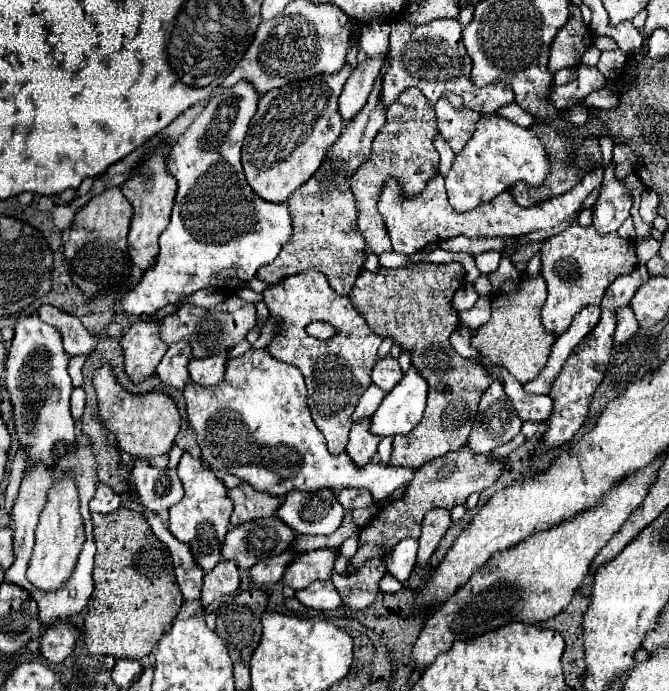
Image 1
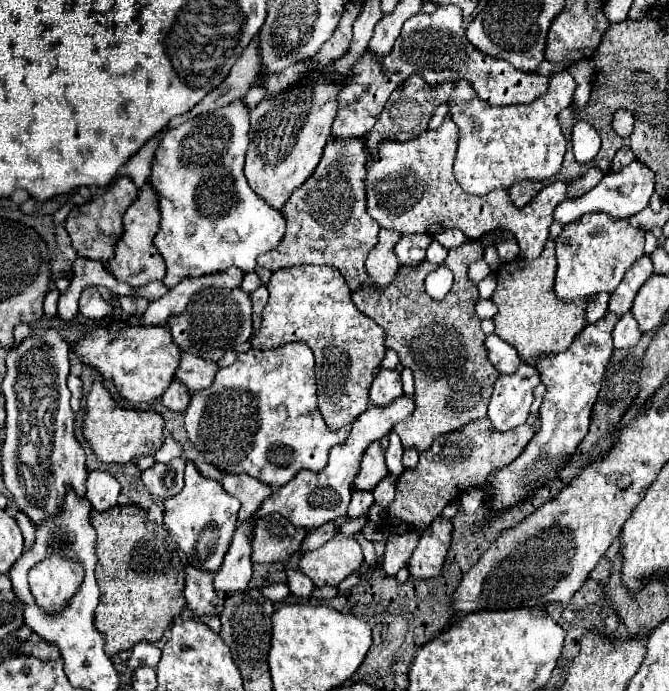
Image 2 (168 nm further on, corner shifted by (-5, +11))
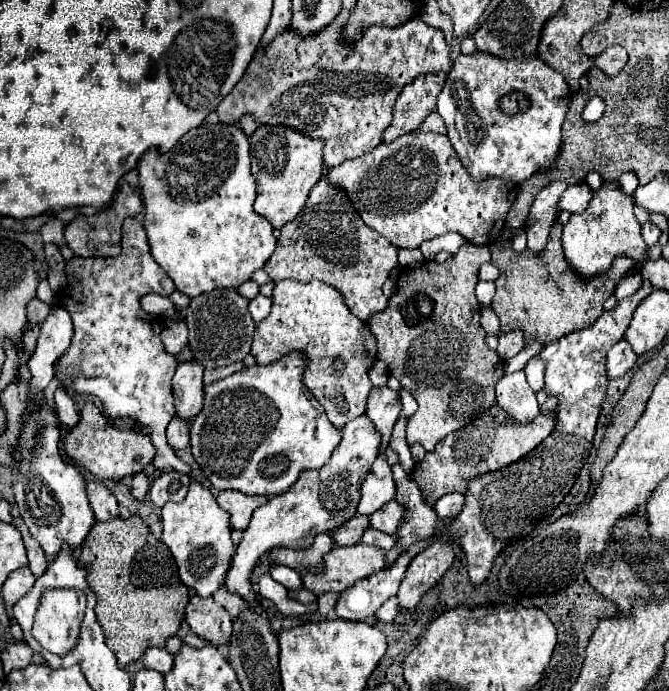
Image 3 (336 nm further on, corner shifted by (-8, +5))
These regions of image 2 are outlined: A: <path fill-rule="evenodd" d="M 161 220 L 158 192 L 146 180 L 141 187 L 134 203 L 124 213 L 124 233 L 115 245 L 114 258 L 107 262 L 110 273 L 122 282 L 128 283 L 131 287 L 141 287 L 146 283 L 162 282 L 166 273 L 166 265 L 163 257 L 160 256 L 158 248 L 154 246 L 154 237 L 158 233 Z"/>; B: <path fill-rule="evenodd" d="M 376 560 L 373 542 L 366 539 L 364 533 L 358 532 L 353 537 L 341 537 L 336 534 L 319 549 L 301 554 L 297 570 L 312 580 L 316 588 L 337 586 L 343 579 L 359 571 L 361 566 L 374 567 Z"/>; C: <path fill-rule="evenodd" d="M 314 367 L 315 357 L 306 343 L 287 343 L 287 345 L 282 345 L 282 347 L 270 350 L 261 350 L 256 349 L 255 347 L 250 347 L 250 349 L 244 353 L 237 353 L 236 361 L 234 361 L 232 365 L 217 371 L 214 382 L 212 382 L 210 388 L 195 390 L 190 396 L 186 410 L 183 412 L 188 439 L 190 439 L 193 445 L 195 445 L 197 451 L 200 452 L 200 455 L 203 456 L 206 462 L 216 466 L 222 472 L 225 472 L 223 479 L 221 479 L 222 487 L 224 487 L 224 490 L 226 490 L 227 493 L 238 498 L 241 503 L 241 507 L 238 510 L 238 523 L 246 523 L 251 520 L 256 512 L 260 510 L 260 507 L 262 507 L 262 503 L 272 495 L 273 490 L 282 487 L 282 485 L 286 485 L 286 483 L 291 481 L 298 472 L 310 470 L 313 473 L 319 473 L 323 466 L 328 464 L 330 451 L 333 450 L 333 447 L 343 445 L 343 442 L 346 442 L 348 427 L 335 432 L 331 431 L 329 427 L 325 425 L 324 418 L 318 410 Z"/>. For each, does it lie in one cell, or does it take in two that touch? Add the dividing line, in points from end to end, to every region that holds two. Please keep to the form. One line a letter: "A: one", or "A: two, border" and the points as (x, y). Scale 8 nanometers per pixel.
A: one
B: two, border (353, 536), (360, 547), (363, 565)
C: two, border (225, 473), (249, 474), (265, 482), (272, 490)

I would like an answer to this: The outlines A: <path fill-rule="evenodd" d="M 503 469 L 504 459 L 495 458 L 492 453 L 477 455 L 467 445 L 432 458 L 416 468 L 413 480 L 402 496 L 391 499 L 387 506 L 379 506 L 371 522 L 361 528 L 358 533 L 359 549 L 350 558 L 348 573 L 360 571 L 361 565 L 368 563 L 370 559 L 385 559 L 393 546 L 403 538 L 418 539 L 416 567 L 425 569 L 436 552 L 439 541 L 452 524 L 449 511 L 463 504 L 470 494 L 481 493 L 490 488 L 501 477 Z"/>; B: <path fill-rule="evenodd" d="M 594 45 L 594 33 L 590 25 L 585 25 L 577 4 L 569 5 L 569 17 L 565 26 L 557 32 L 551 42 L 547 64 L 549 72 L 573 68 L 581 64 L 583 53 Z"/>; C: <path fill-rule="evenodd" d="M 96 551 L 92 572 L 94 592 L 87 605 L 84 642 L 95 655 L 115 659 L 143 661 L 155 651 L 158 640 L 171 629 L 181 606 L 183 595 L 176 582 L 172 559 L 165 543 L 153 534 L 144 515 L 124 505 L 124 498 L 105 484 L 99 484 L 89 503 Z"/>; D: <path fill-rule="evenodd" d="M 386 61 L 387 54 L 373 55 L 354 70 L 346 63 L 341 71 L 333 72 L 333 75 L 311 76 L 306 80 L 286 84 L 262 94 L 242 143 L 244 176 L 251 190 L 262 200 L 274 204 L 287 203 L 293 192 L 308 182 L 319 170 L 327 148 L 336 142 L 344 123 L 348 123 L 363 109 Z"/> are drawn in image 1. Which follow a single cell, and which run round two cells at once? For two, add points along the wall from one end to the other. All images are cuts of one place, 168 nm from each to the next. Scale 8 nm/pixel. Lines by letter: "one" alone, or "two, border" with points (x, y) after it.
A: two, border (448, 511), (441, 507), (431, 509), (421, 520), (421, 530), (418, 539)
B: one
C: two, border (124, 505), (108, 513), (92, 513)
D: two, border (352, 70), (344, 81), (337, 101), (337, 110), (344, 122)

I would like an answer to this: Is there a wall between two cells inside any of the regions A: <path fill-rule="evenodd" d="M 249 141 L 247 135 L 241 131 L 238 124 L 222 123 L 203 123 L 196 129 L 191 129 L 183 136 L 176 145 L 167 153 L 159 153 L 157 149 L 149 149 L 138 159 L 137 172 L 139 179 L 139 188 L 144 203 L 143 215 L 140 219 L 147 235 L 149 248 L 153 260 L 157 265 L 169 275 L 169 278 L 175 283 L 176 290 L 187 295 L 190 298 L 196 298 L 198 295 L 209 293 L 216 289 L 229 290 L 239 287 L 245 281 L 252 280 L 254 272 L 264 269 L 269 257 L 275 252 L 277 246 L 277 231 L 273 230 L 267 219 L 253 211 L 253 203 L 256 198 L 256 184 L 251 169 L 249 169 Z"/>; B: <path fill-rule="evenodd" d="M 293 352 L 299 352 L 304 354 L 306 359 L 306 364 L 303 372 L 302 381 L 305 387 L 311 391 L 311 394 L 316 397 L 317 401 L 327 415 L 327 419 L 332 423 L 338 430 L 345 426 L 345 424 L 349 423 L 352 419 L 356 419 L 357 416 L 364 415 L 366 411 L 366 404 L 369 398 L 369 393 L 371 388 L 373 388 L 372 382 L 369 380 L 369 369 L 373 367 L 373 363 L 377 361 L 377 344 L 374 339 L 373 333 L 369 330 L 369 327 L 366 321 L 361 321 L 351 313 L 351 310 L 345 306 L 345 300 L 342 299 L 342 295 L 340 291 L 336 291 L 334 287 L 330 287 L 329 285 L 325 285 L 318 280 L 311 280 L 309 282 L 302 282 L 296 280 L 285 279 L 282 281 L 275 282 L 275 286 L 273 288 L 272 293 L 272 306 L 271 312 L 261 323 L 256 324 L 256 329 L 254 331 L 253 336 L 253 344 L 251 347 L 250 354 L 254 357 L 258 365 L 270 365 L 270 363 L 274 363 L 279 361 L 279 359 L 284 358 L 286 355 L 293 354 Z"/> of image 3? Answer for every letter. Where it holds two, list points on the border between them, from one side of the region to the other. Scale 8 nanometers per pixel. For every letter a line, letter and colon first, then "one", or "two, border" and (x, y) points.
A: one
B: one

